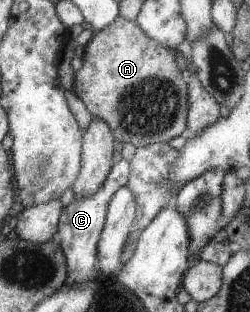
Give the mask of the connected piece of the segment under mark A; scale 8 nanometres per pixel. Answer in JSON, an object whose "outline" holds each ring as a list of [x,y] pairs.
{"outline":[[[116,16],[106,28],[93,33],[84,46],[82,65],[74,72],[72,92],[82,100],[94,119],[102,120],[112,132],[112,138],[135,147],[150,143],[168,143],[186,129],[187,83],[182,80],[172,50],[148,38],[135,20]]]}

